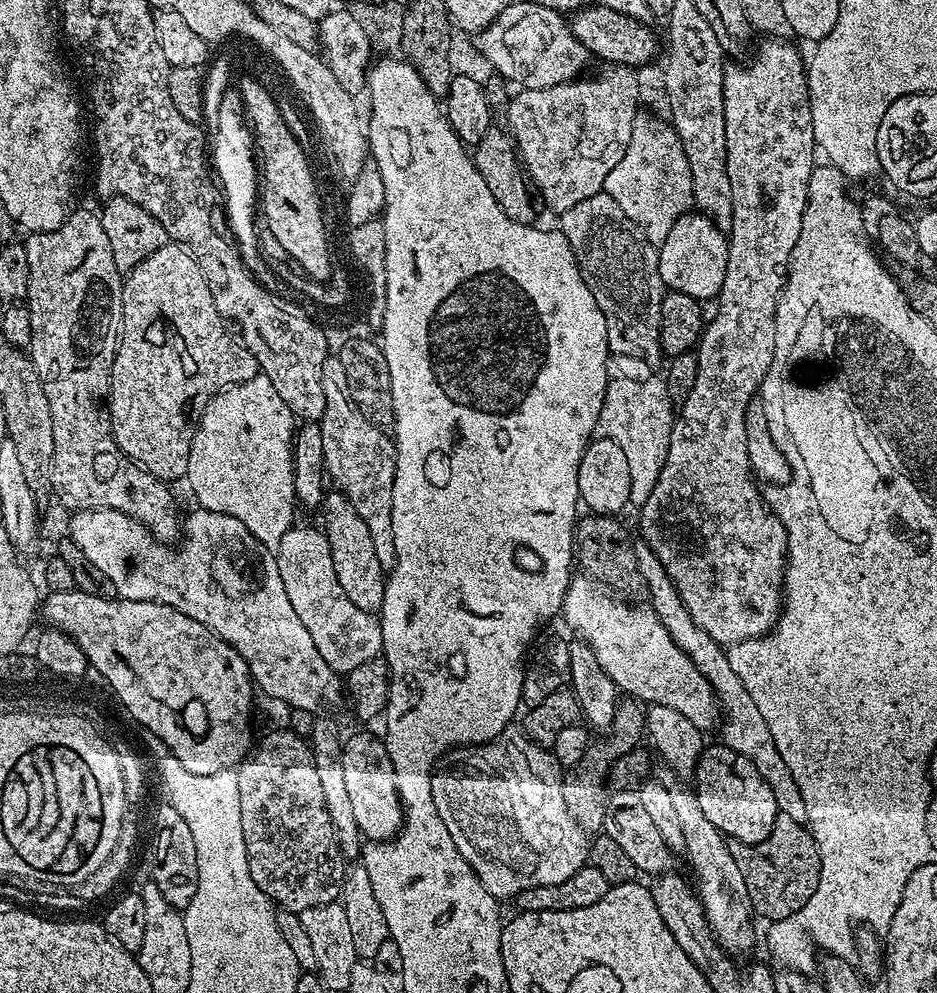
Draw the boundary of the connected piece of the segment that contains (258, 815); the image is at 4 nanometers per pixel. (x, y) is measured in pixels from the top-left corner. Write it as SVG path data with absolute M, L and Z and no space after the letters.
M288 726L274 729L259 744L260 741L251 755L241 760L235 769L250 878L254 878L258 890L267 894L273 905L286 911L299 913L310 906L335 904L341 899L346 861L340 853L334 822L330 822L330 810L326 810L326 798L322 794L318 766L314 766L312 745Z

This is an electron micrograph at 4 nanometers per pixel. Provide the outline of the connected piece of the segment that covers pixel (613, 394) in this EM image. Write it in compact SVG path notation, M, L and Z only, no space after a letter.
M620 374L620 388L611 388L608 384L602 394L596 432L622 446L627 465L630 466L628 503L632 506L642 505L650 496L650 490L654 490L654 482L658 482L658 474L664 465L674 405L665 393L665 388L658 388L658 378L654 378L654 388L628 388L628 374Z

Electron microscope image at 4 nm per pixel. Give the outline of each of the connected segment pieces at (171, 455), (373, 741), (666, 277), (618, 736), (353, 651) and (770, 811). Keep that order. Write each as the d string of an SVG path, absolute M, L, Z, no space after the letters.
M169 242L162 250L150 254L138 266L134 266L131 272L127 273L122 280L124 289L122 290L122 306L120 307L120 330L118 333L118 343L116 345L116 357L112 363L112 386L106 401L106 407L110 413L112 421L112 433L118 442L118 446L124 451L124 455L129 460L133 460L151 474L157 476L159 480L173 482L172 480L183 481L188 475L190 466L190 450L192 449L192 436L196 433L196 426L200 419L200 413L212 397L225 388L231 388L234 384L241 384L258 374L256 359L250 350L245 348L243 343L235 335L227 332L226 321L221 316L220 311L214 306L214 298L210 298L210 286L206 286L206 278L198 266L198 262L192 257L187 248L176 242Z
M376 736L347 737L342 758L342 770L346 770L346 786L350 802L354 806L354 822L369 841L391 840L404 823L404 809L400 807L399 786L392 773L392 762L384 741Z
M685 212L675 220L665 240L659 244L658 270L667 289L688 294L701 302L715 299L722 288L728 261L725 233L701 212Z
M633 698L621 699L616 705L613 720L605 733L606 738L591 741L586 754L582 756L582 761L564 772L562 798L565 799L566 808L578 822L578 826L581 826L589 836L599 835L604 828L606 806L610 795L609 789L603 787L607 772L609 775L617 760L639 745L641 741L639 738L643 737L645 730L646 712L641 703Z
M319 527L288 528L276 544L274 555L294 614L302 618L302 626L306 626L314 646L318 646L318 654L326 658L335 672L346 674L354 670L354 666L362 666L362 662L370 662L381 655L384 643L379 619L373 613L360 610L350 598L346 598L338 574L334 574L330 542Z
M709 743L700 755L700 761L696 763L695 780L694 791L703 813L724 836L733 841L750 845L760 844L768 837L776 821L777 809L774 795L771 794L771 788L763 780L762 774L755 769L750 760L747 760L742 754L728 749L724 743Z

